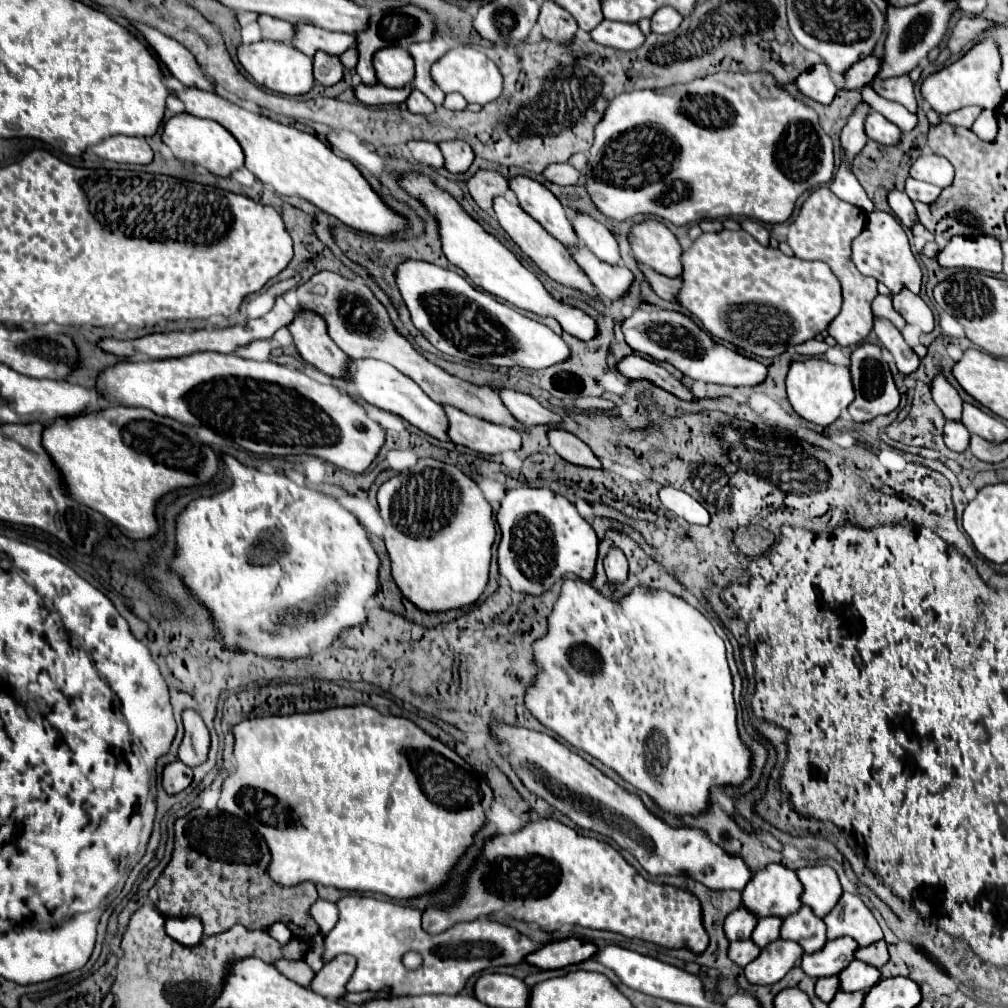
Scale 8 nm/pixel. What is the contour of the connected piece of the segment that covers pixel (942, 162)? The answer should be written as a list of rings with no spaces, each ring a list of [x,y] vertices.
[[[926,153],[924,157],[920,157],[918,161],[914,161],[912,169],[910,169],[910,177],[918,179],[918,181],[926,181],[932,183],[940,189],[952,185],[954,179],[954,167],[948,159],[938,157],[938,155],[930,155]]]

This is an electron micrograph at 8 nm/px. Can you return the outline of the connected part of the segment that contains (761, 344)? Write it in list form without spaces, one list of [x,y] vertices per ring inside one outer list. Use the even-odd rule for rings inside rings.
[[[722,229],[720,233],[702,233],[688,249],[684,249],[682,265],[684,285],[678,295],[680,305],[696,315],[700,325],[712,337],[726,339],[758,357],[776,357],[784,353],[786,347],[812,339],[840,313],[840,283],[824,263],[786,257],[780,249],[764,247],[744,231]]]

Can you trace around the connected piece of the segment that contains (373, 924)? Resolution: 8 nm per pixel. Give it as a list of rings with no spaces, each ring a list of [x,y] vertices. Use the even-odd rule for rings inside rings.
[[[348,895],[338,903],[338,923],[324,937],[322,961],[328,963],[340,953],[350,953],[356,957],[358,965],[350,977],[346,989],[354,993],[362,991],[386,991],[392,995],[426,995],[426,993],[448,993],[456,995],[464,989],[466,981],[484,969],[498,965],[516,965],[524,961],[528,953],[536,947],[534,943],[518,933],[516,929],[488,919],[474,919],[456,923],[440,935],[430,935],[420,927],[420,911],[416,907],[402,907],[390,901]],[[400,929],[412,929],[412,939],[400,941],[396,935]],[[408,951],[422,955],[420,969],[406,969],[402,957]]]

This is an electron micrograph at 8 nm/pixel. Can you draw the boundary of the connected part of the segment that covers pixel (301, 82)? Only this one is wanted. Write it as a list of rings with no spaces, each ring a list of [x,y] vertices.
[[[264,39],[264,41],[258,41],[258,43],[240,45],[238,47],[238,61],[254,77],[254,81],[258,85],[268,87],[270,91],[280,93],[280,95],[304,95],[312,89],[312,85],[316,81],[312,57],[294,49],[292,43]]]

